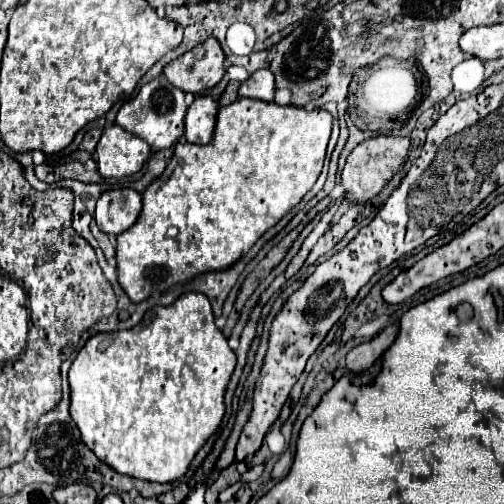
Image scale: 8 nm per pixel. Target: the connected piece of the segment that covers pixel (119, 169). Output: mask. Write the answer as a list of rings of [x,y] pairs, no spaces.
[[[118,125],[104,129],[102,139],[94,151],[94,159],[102,177],[134,175],[144,167],[150,155],[152,149],[144,139],[134,137]]]

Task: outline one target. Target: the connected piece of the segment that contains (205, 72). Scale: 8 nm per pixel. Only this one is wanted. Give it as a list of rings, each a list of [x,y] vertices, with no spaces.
[[[206,39],[196,49],[164,67],[164,77],[184,93],[200,93],[212,89],[226,73],[224,51],[216,39]]]

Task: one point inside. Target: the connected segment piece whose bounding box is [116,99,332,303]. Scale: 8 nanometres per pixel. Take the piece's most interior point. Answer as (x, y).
(213, 202)

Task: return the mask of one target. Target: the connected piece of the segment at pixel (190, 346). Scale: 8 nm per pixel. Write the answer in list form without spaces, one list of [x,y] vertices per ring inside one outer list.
[[[186,293],[182,297],[178,297],[172,305],[162,307],[162,305],[154,305],[144,319],[128,329],[128,331],[112,331],[112,333],[96,333],[92,335],[86,345],[80,349],[80,353],[76,355],[76,359],[70,365],[68,371],[68,381],[72,385],[72,405],[70,405],[70,417],[76,423],[76,427],[80,429],[80,435],[84,439],[84,445],[88,445],[88,449],[100,459],[104,461],[108,467],[112,467],[116,473],[134,477],[134,479],[142,479],[142,481],[154,481],[154,483],[172,483],[180,477],[186,475],[194,455],[198,453],[198,449],[210,439],[210,435],[218,429],[222,417],[224,417],[224,393],[228,389],[230,377],[234,373],[236,367],[236,355],[234,351],[228,347],[228,339],[224,337],[224,333],[214,325],[214,313],[210,307],[208,297],[204,297],[204,293]]]

